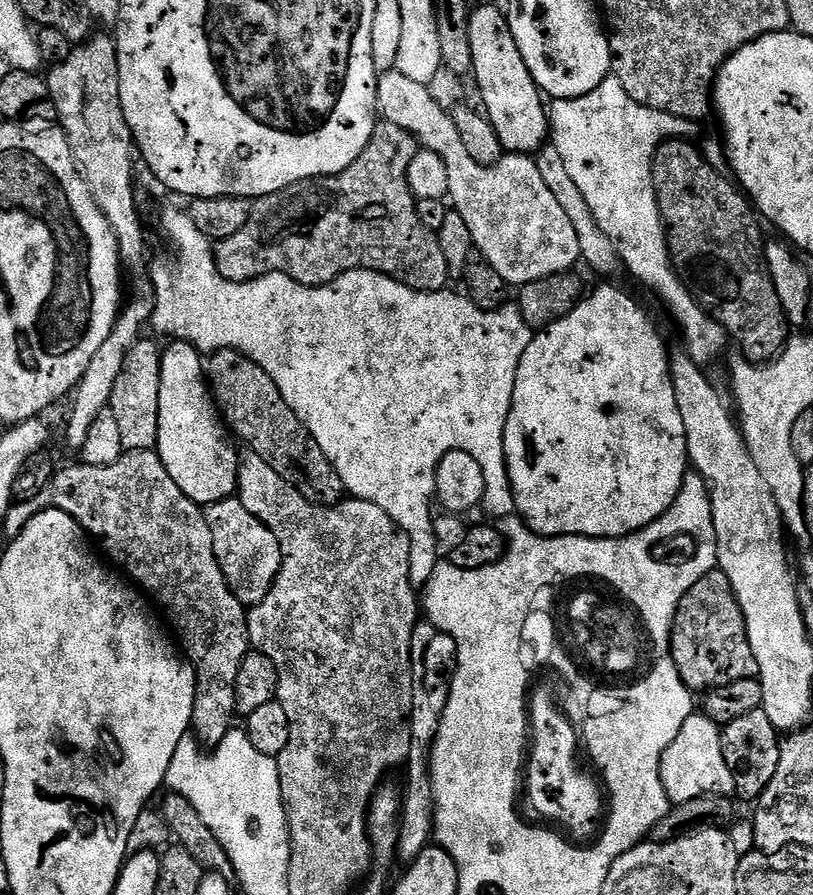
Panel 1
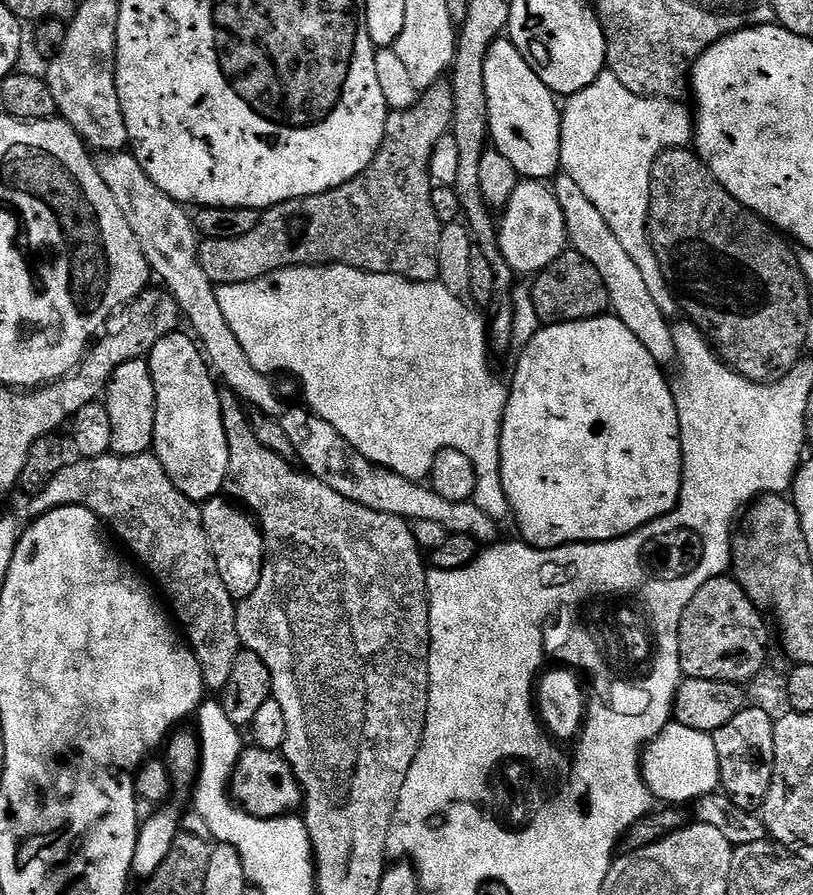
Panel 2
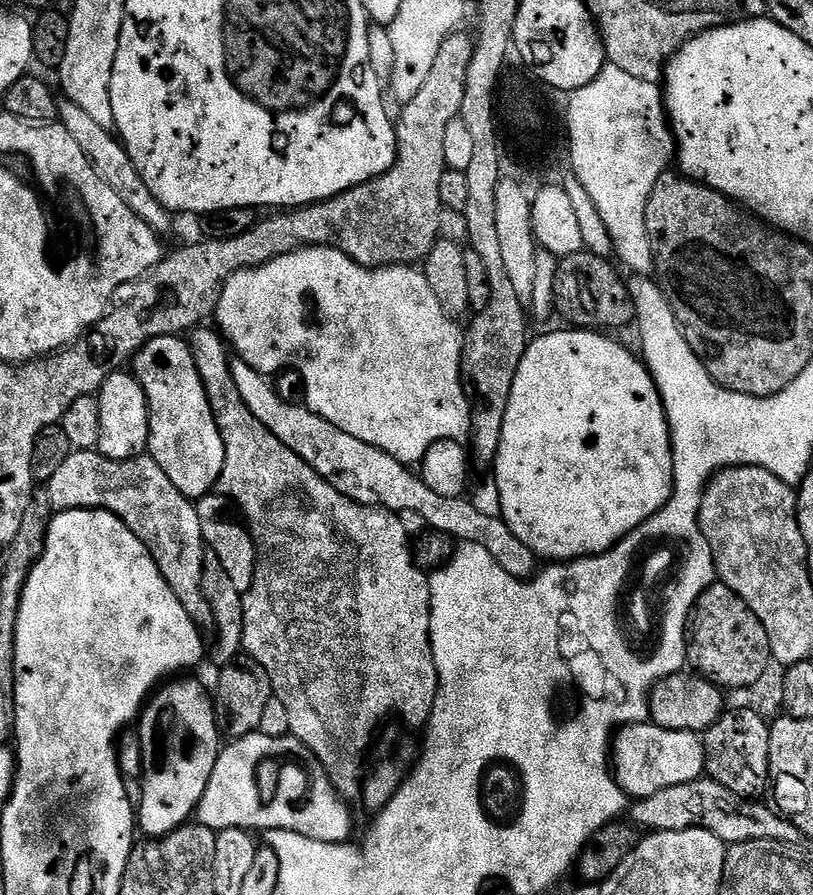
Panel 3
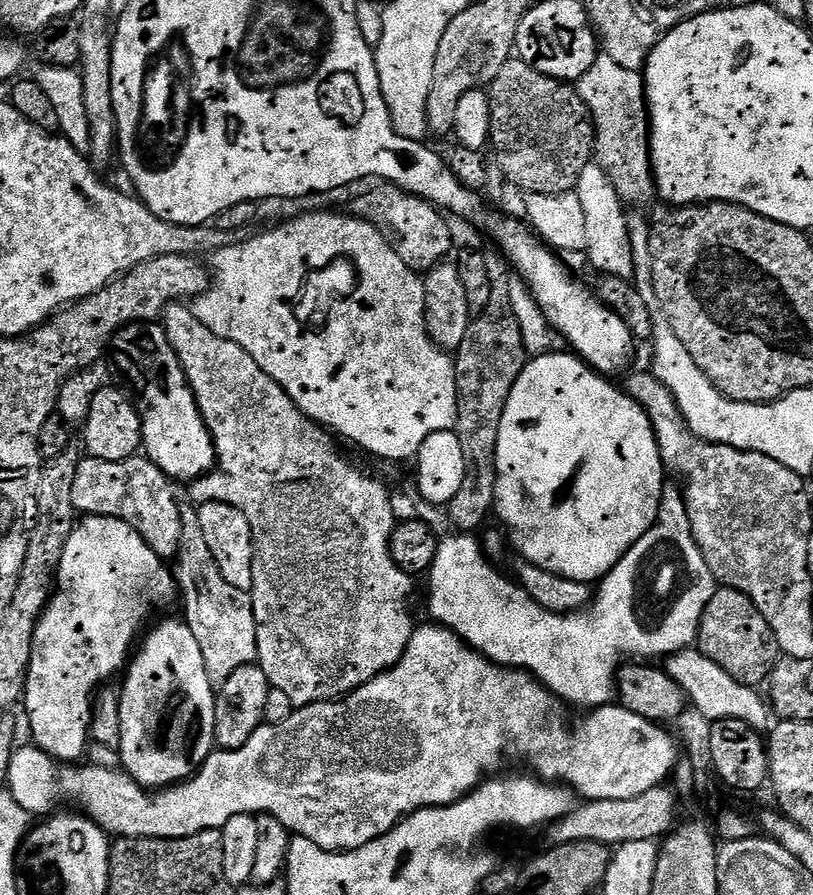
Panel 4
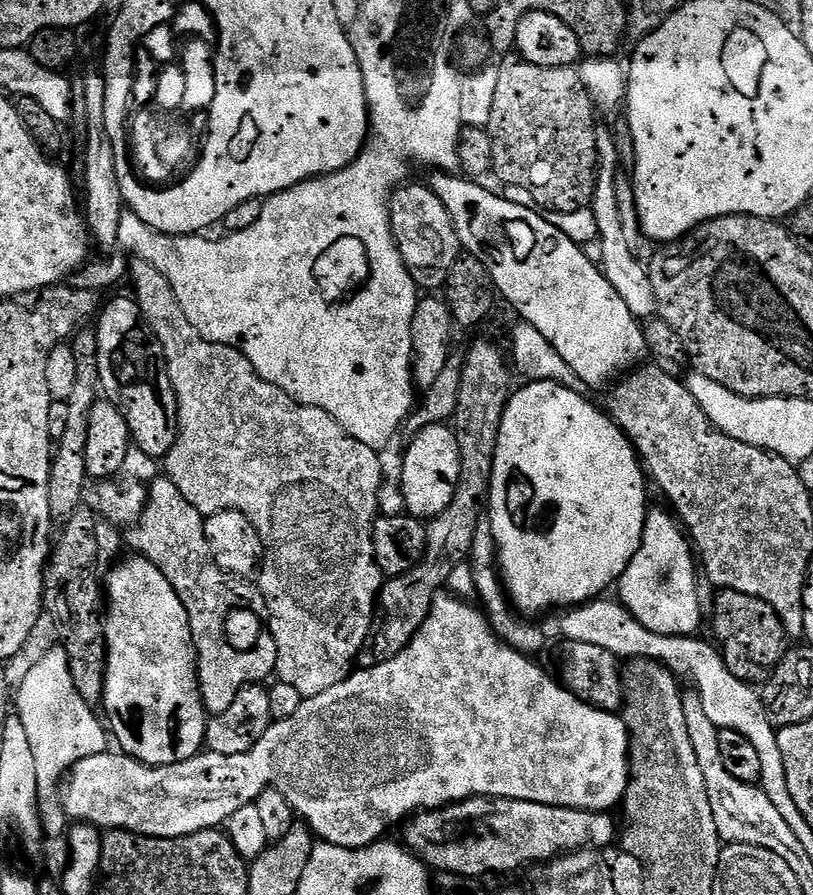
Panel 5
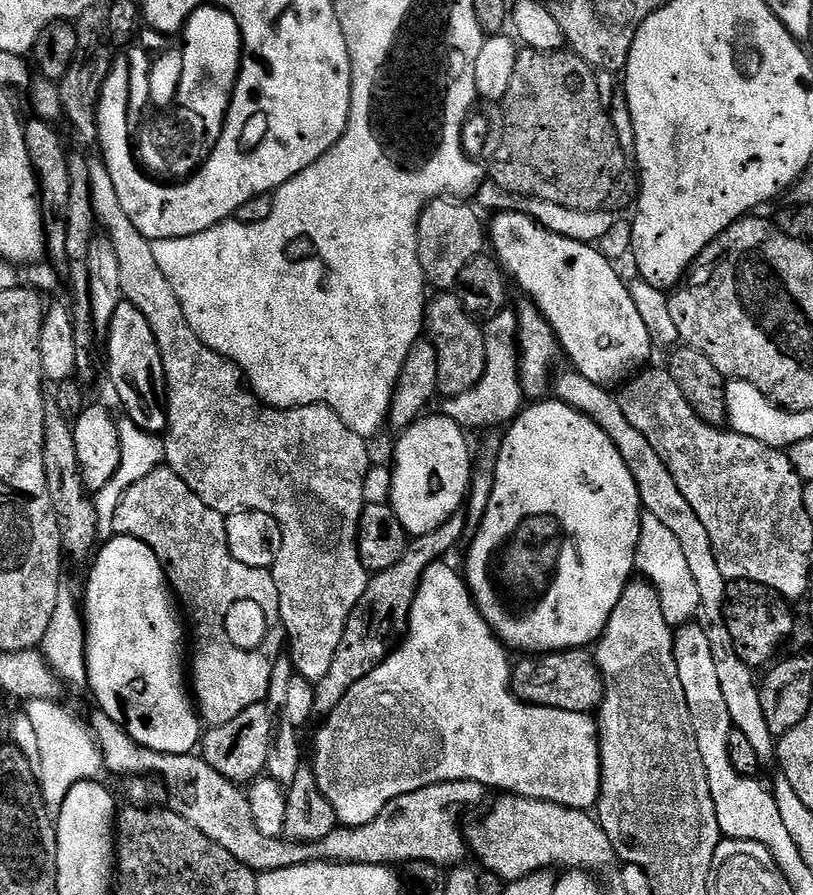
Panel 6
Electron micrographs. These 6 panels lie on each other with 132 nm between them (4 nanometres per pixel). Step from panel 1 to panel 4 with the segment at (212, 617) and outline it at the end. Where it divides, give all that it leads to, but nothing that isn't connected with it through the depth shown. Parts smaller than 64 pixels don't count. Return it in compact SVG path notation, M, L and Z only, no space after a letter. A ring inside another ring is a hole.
M137 454L126 458L122 462L106 462L105 460L94 460L91 458L81 459L78 470L74 476L74 506L77 513L84 516L109 516L118 518L129 524L162 558L175 557L176 551L180 549L182 538L182 518L180 510L181 501L176 501L176 492L173 481L154 462Z

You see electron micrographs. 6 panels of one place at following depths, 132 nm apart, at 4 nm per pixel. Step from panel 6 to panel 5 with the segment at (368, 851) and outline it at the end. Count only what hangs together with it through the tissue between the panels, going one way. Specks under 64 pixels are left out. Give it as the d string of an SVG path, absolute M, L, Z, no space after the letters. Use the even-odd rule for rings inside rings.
M472 796L469 800L457 800L443 808L421 810L403 825L403 843L415 852L425 864L442 872L453 872L473 878L485 878L491 872L516 872L523 864L539 865L561 854L579 851L581 848L608 850L618 840L618 820L611 811L587 812L581 808L546 806L525 800L503 800L500 796Z

